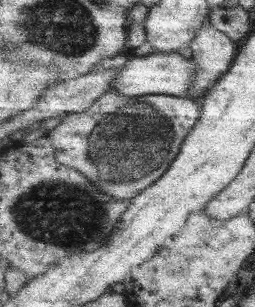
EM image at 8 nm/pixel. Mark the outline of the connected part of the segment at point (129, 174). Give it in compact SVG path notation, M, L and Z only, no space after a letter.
M113 89L87 111L63 117L49 137L65 165L84 173L110 197L133 200L169 171L203 112L202 101L191 97L133 97Z

